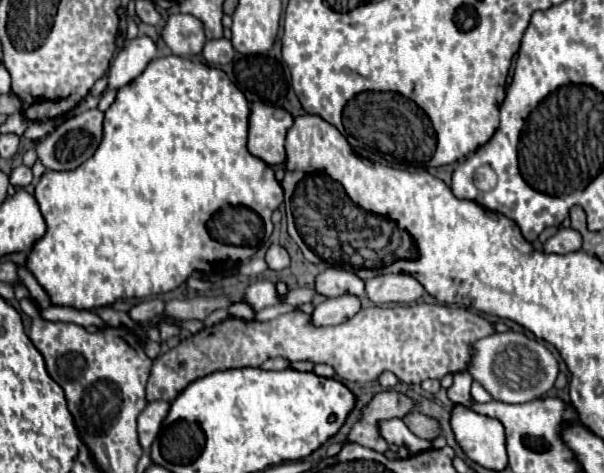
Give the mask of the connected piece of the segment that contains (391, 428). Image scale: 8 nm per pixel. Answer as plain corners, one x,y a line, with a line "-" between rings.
391,418
391,420
385,420
381,422
381,436
389,442
389,444
397,444
397,446
405,446
411,454
419,454
419,452
425,452
431,448
431,442
429,440
423,440
419,436
415,436
407,424
399,418

